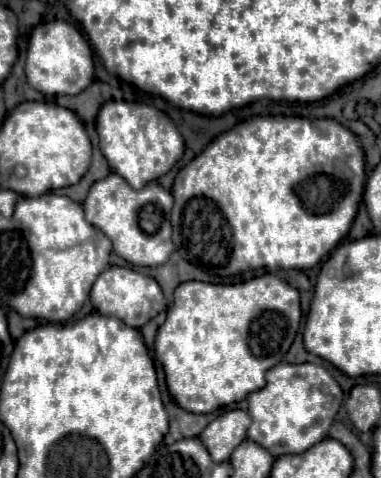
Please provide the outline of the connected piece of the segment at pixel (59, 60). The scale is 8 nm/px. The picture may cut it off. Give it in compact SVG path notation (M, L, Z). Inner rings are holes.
M54 20L48 24L42 22L32 28L26 58L26 78L34 90L46 96L78 94L92 82L92 76L94 76L92 50L76 26L64 20Z

